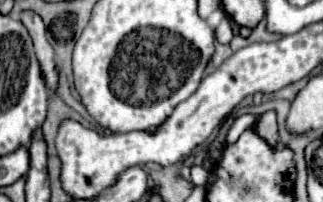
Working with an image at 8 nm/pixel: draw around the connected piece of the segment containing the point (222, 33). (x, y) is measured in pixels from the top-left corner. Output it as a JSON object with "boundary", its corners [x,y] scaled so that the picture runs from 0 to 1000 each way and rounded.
{"boundary":[[[687,94],[681,124],[669,134],[666,178],[675,208],[687,218],[709,218],[724,183],[712,104]]]}

